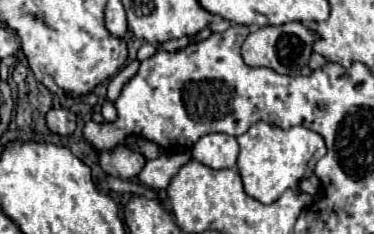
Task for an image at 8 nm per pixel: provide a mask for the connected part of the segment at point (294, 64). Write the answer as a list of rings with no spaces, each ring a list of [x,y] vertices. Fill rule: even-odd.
[[[284,23],[284,25],[266,25],[254,29],[246,41],[242,43],[242,59],[250,67],[270,67],[282,75],[300,75],[300,69],[308,65],[308,57],[312,53],[312,43],[316,35],[304,23]]]

